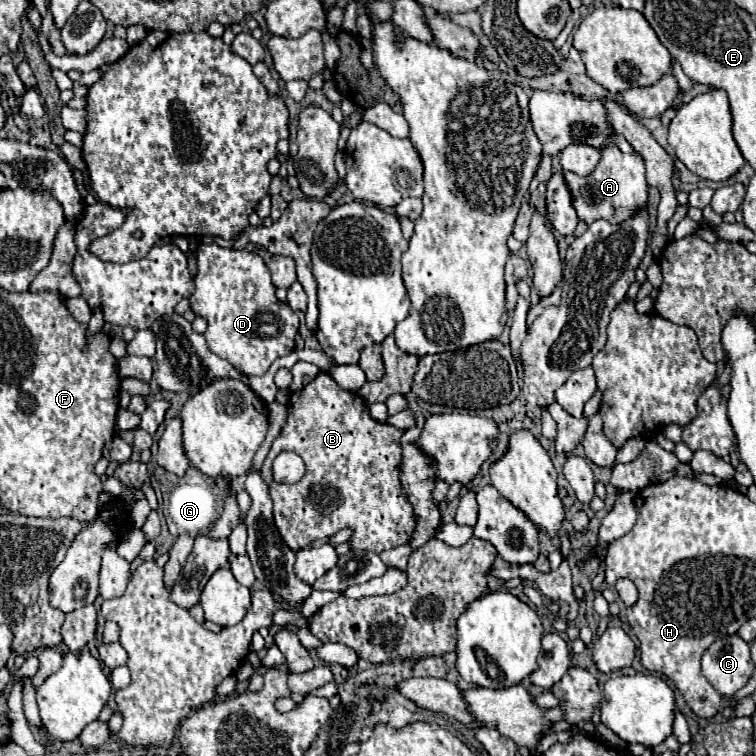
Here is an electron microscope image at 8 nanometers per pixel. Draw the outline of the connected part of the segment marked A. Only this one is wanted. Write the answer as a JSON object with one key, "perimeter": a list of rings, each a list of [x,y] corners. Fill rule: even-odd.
{"perimeter":[[[608,144],[602,150],[602,160],[598,162],[596,170],[590,176],[576,176],[574,172],[562,172],[572,192],[572,206],[576,208],[578,220],[586,222],[588,226],[596,218],[604,218],[610,224],[620,224],[632,218],[638,210],[642,210],[648,202],[648,184],[644,176],[644,160],[640,154],[624,154],[618,146]]]}

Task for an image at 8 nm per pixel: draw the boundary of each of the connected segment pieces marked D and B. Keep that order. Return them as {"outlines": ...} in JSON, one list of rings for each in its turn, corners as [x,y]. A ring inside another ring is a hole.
{"outlines":[[[[216,242],[212,244],[200,244],[198,246],[198,274],[194,278],[196,290],[190,296],[190,308],[196,316],[206,318],[208,328],[204,332],[204,338],[208,342],[208,348],[216,352],[220,358],[228,360],[236,370],[248,374],[248,376],[262,376],[270,368],[270,364],[286,356],[294,350],[296,334],[298,334],[298,314],[286,304],[276,298],[276,288],[270,280],[270,270],[266,268],[264,260],[248,250],[236,250],[236,248],[222,248]]],[[[320,372],[310,384],[294,392],[288,400],[286,424],[280,436],[272,442],[272,448],[260,470],[262,480],[268,484],[270,498],[274,502],[274,522],[284,542],[296,552],[316,540],[334,536],[342,528],[350,528],[352,538],[348,540],[348,544],[354,550],[370,550],[380,554],[384,550],[408,544],[418,516],[414,514],[414,508],[408,502],[406,490],[400,482],[402,434],[404,430],[376,422],[368,412],[366,400],[360,394],[340,388],[328,372]],[[284,450],[292,450],[306,460],[306,474],[296,484],[278,484],[272,478],[272,460]]]]}

